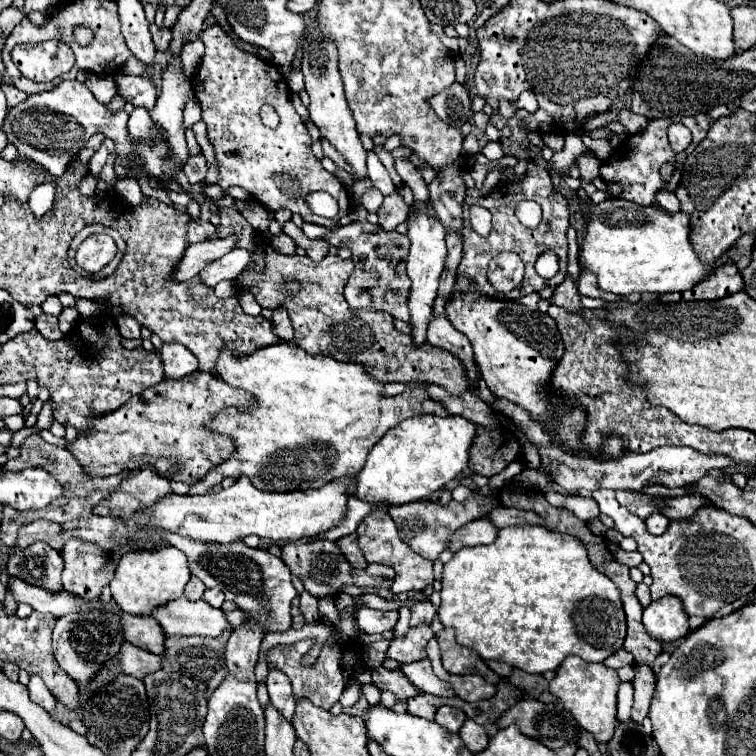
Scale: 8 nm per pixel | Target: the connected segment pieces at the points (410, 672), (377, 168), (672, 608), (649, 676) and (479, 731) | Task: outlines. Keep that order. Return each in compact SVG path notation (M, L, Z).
M425 658L425 660L419 660L419 662L407 662L407 664L401 664L399 670L421 690L421 692L427 692L427 694L433 694L433 696L453 696L451 692L451 686L443 680L439 680L435 674L433 674L433 668L431 668L431 662Z
M369 150L369 156L367 156L367 174L369 174L373 186L379 188L385 196L395 192L395 184L391 182L391 176L389 176L387 168L379 162L379 158L373 150Z
M663 596L643 610L643 626L649 636L667 644L689 632L689 620L677 596Z
M643 662L639 666L635 664L633 688L635 688L635 704L633 704L631 718L641 724L649 712L649 704L651 704L653 690L655 690L655 672L651 672L651 666Z
M465 720L465 724L461 726L461 730L459 730L459 736L463 738L463 742L465 742L465 746L475 754L475 752L481 752L485 746L487 746L487 740L489 740L489 736L487 736L487 732L485 732L485 728L483 726L479 726L477 722L473 722L473 720Z

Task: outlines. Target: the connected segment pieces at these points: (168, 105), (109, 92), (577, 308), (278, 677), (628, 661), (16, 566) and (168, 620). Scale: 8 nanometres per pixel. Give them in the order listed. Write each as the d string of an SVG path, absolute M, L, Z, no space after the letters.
M179 58L169 60L163 72L163 86L157 98L155 108L151 110L151 118L163 128L165 138L171 146L173 162L185 164L189 150L183 132L183 106L193 98L193 88L189 80L183 76L183 64Z
M89 76L85 80L85 86L103 102L103 104L109 104L111 98L117 94L117 88L115 88L115 82L113 78L99 78L99 76Z
M565 276L565 280L553 288L553 296L549 298L553 304L567 308L569 312L581 312L581 294L577 288L577 280L573 280L571 276Z
M269 668L267 690L269 690L269 698L275 704L275 708L287 720L291 720L293 712L295 712L295 698L291 692L291 680L279 668Z
M617 650L617 652L611 654L603 664L617 670L617 668L623 668L623 666L631 666L631 664L633 664L633 656L631 656L629 652L625 652L625 650Z
M33 542L31 546L11 552L7 562L7 572L13 578L21 578L27 584L47 588L47 590L61 590L61 570L63 560L55 548L49 548L43 542Z
M179 598L179 600L173 600L173 602L167 602L163 606L153 608L151 616L159 622L159 626L165 632L165 636L207 636L207 638L217 638L225 630L235 630L231 626L231 622L227 620L225 612L219 610L219 608L209 606L205 600Z

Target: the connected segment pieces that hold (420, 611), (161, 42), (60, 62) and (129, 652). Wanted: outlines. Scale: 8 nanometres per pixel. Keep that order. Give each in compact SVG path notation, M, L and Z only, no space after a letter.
M427 600L427 602L419 602L411 608L411 626L421 626L421 624L431 624L431 620L435 618L437 608Z
M155 24L151 26L151 34L153 34L153 42L157 46L157 50L167 50L169 48L169 40L171 40L171 30L169 28L157 28Z
M39 42L39 44L17 44L11 50L11 58L19 72L35 82L51 82L57 76L73 68L73 50L59 42Z
M129 642L121 644L121 650L117 656L119 656L123 672L135 678L143 678L145 674L151 674L161 668L161 656L149 650L137 648L135 644L129 644Z

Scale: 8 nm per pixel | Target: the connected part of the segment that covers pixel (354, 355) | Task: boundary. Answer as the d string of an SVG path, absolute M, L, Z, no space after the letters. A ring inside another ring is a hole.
M233 206L229 208L221 208L219 214L219 226L217 226L217 234L219 236L229 236L235 234L239 236L239 248L247 248L253 252L253 258L249 262L249 266L243 270L243 274L235 280L235 286L239 292L253 292L255 300L263 306L263 308L277 308L277 306L285 306L295 330L295 344L301 346L305 352L309 354L325 354L331 356L335 360L341 362L357 362L367 366L367 370L377 376L377 380L381 382L429 382L429 384L439 384L441 388L445 388L451 396L463 396L463 394L471 394L475 398L481 398L479 388L469 382L467 378L467 370L463 366L463 362L453 356L451 352L431 346L429 342L417 346L413 336L401 334L395 326L393 326L393 316L387 312L379 312L379 310L365 310L365 308L351 308L347 304L347 300L343 298L343 288L353 272L353 260L347 258L339 258L339 256L331 256L327 254L321 262L313 262L307 254L305 256L283 256L277 254L267 242L263 242L263 236L259 232L255 232L249 222L241 216L241 212L237 212ZM289 282L297 282L299 284L299 292L295 296L287 294L285 288Z

